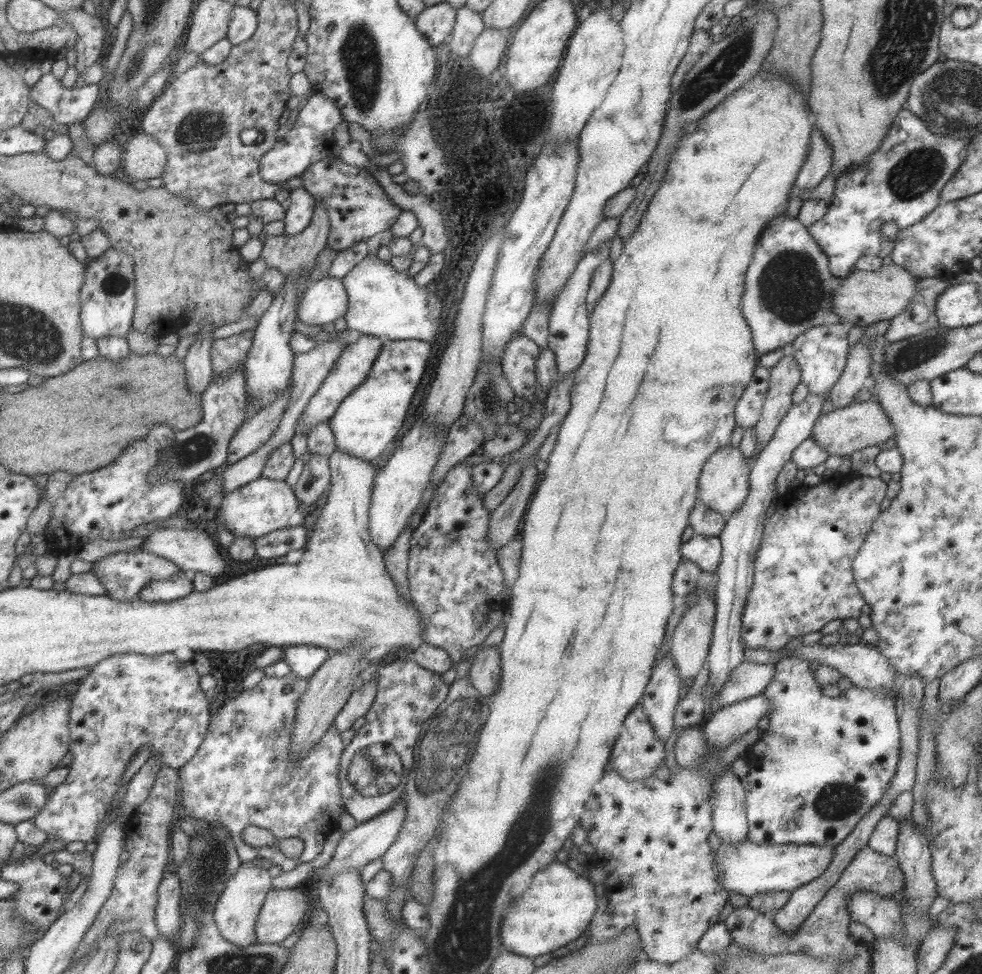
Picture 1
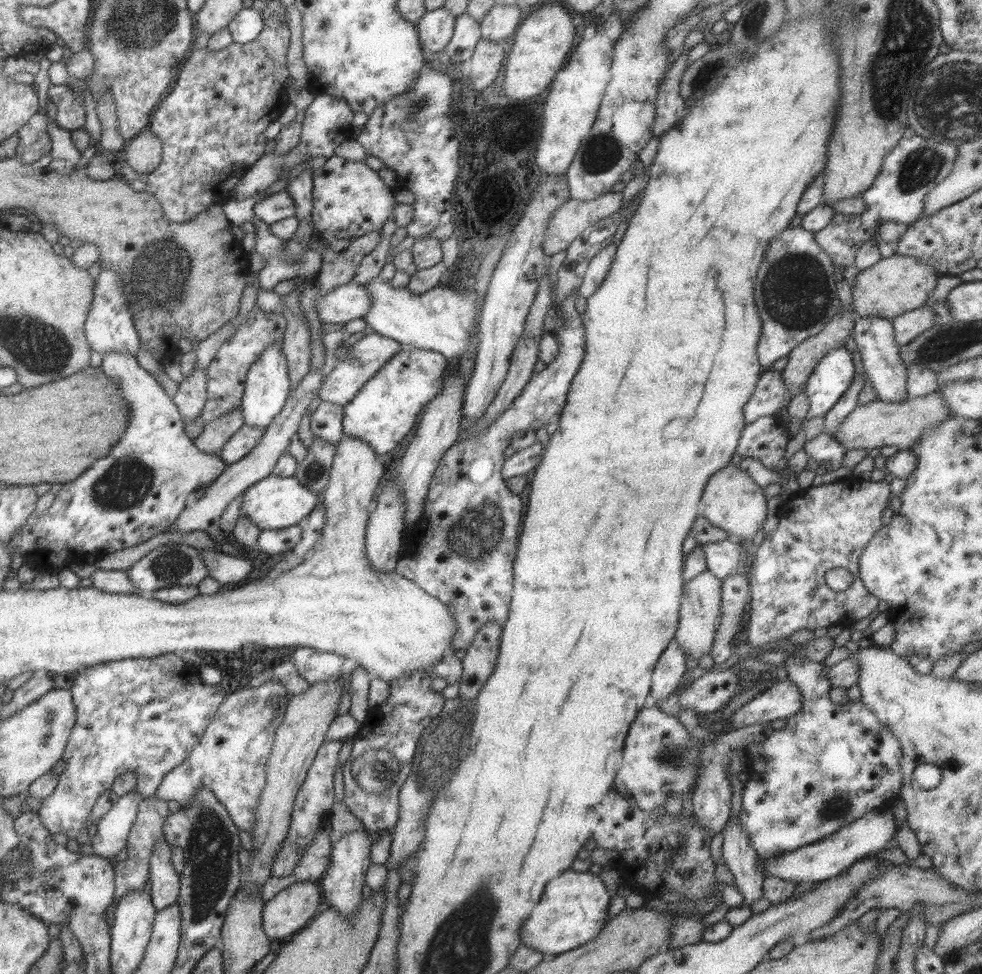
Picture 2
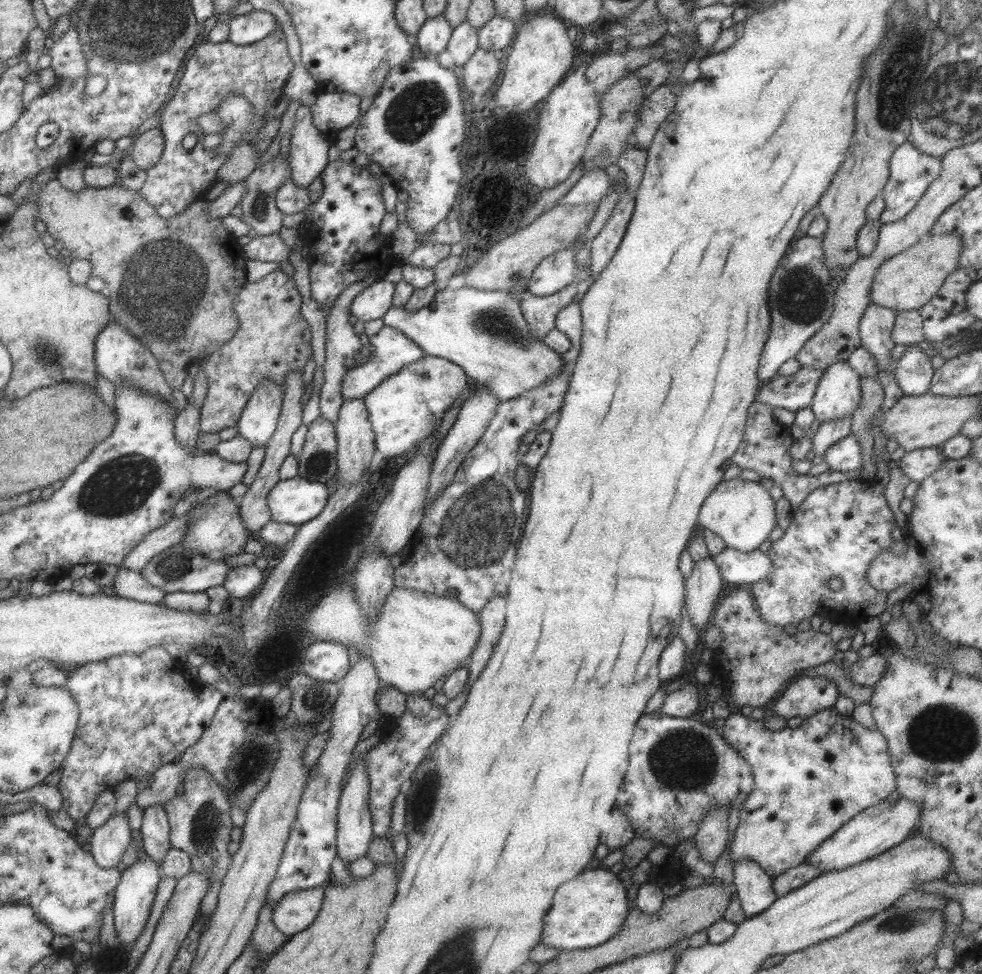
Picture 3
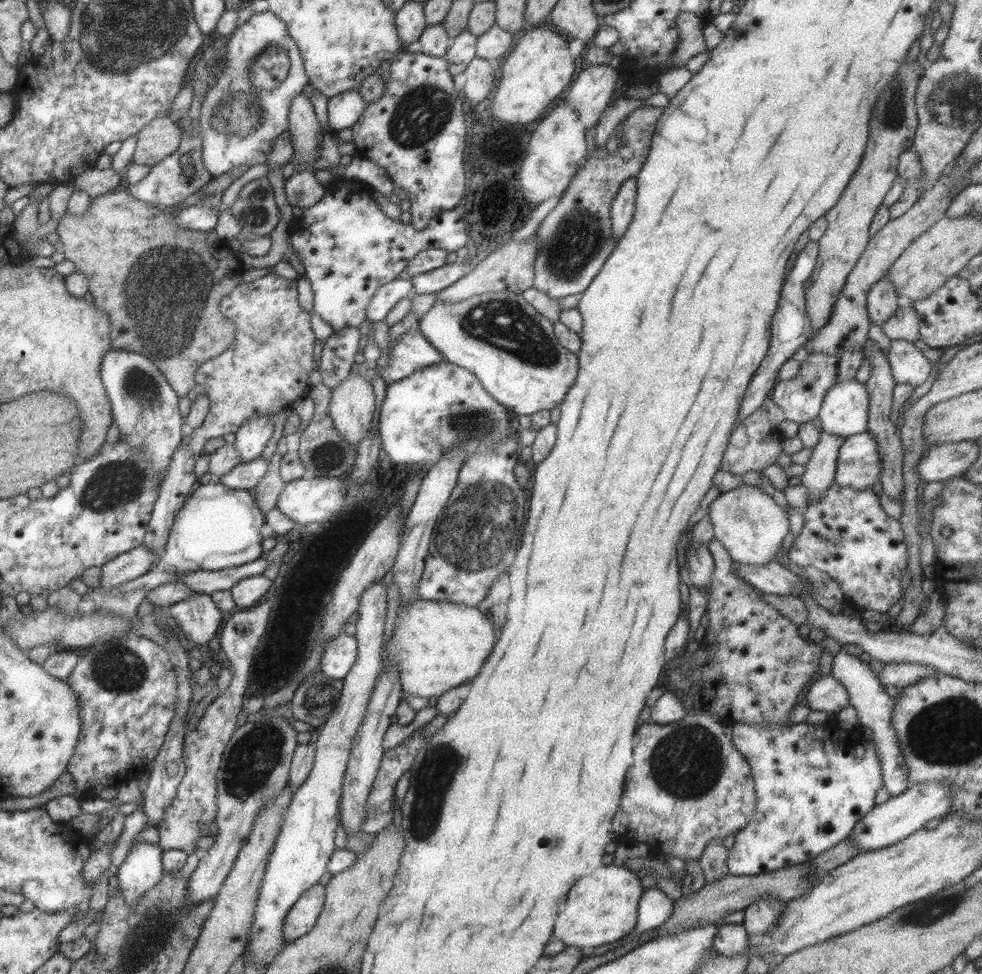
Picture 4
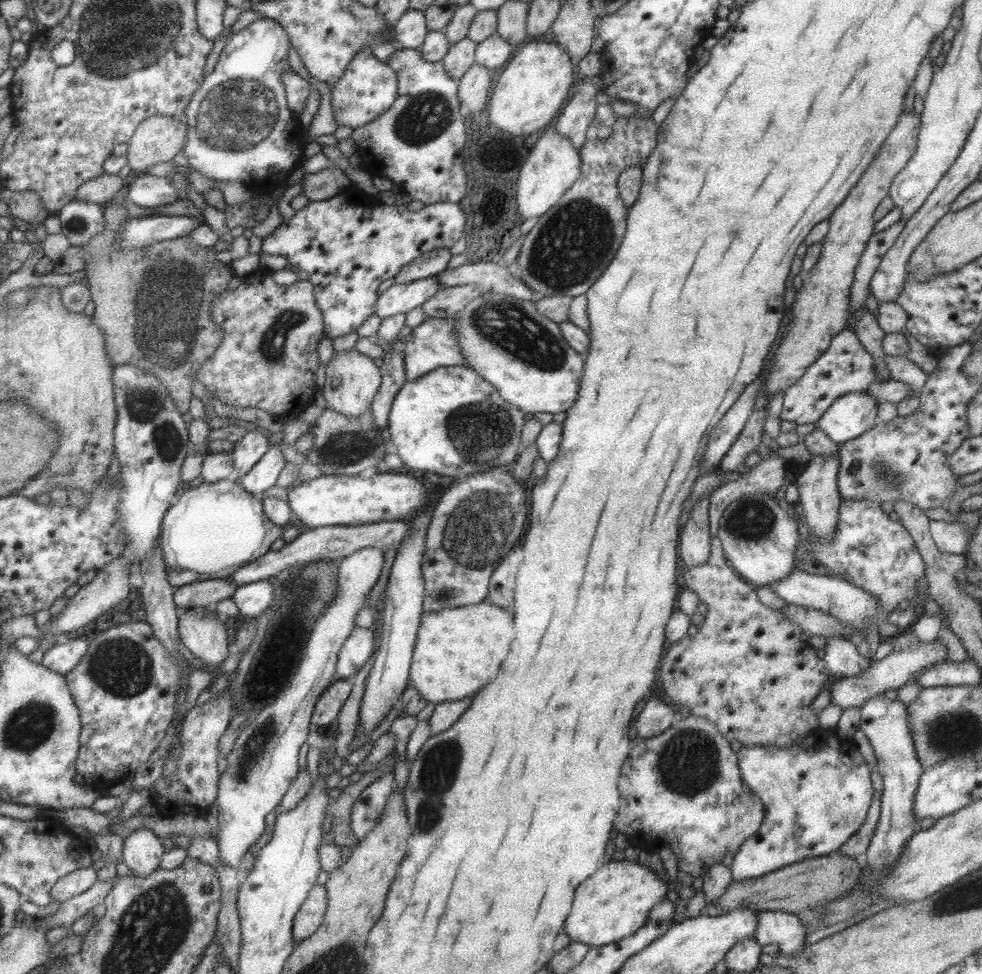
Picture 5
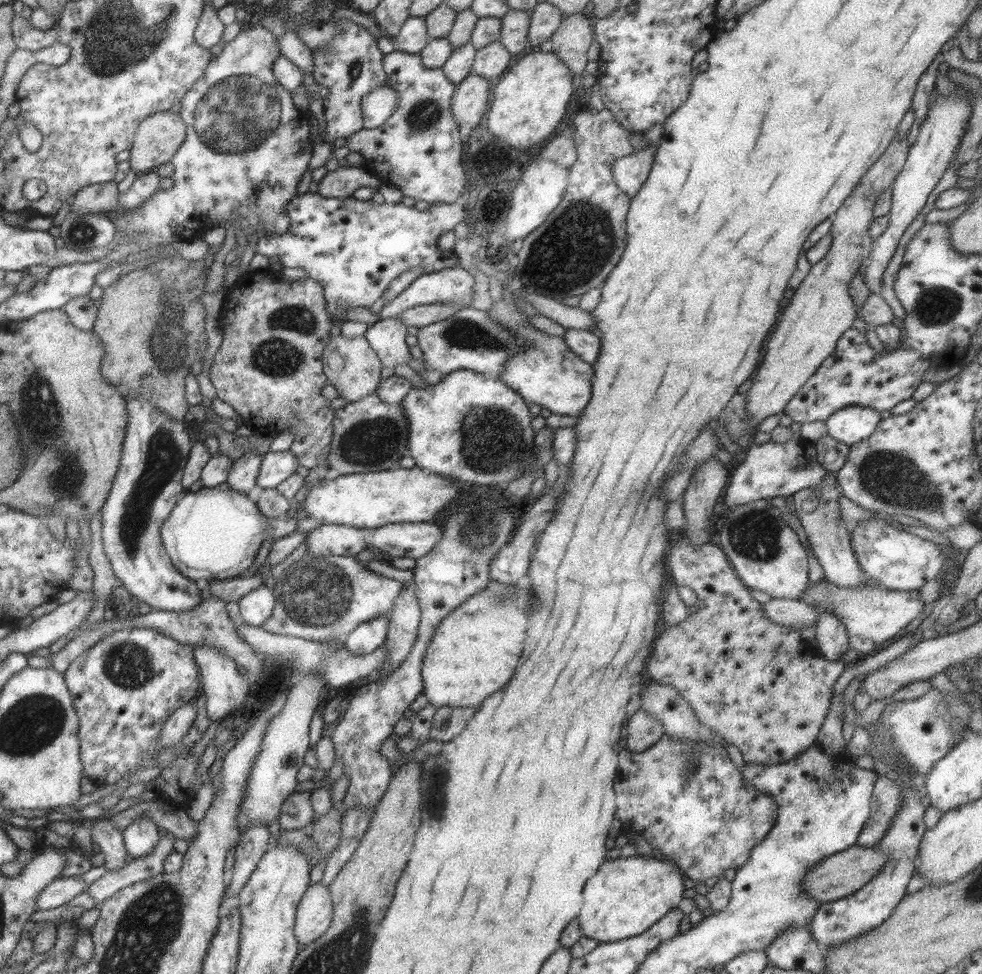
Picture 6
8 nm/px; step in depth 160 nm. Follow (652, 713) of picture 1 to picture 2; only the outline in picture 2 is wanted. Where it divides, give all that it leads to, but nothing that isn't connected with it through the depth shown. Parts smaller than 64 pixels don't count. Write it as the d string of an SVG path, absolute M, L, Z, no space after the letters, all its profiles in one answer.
M674 639L665 647L651 673L649 701L652 706L655 706L657 701L676 694L682 687L686 679L685 658Z

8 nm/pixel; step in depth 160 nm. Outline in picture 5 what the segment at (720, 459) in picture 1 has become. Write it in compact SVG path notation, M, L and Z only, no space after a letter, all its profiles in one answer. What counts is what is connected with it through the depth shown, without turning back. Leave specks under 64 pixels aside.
M755 494L732 500L723 509L716 537L733 571L756 588L785 580L785 575L796 569L795 547L800 545L796 521L775 500Z

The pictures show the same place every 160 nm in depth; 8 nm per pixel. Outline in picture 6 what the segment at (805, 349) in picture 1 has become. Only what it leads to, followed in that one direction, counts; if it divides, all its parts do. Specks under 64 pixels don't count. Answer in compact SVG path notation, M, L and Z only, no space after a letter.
M851 405L836 410L824 423L827 435L851 446L866 439L879 421L879 411L868 406Z

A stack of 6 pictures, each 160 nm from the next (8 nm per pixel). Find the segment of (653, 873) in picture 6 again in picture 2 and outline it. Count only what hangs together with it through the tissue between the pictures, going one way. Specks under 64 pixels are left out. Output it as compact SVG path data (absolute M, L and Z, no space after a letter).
M563 870L545 884L539 902L533 906L527 920L521 922L519 938L527 948L541 952L546 957L577 948L597 936L607 922L605 917L610 898L598 875Z

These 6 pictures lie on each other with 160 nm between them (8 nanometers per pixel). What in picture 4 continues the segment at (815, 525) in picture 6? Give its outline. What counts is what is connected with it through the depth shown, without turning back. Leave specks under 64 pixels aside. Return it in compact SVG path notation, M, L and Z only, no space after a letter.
M820 431L819 440L813 445L810 459L800 476L801 484L807 487L809 503L818 501L825 489L834 482L838 450L843 439L842 436Z

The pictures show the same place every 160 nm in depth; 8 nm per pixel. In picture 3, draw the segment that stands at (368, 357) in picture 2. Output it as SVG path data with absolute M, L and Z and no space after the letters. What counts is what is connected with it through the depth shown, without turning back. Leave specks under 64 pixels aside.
M382 326L377 333L369 338L370 345L374 348L374 356L367 358L365 364L353 366L341 377L340 393L343 398L362 398L375 388L383 379L399 372L405 364L421 358L424 352L405 335L390 326Z

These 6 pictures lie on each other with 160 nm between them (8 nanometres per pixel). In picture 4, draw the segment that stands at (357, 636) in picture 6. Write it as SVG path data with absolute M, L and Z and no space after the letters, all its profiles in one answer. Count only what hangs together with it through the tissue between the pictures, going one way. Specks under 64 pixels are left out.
M341 633L325 643L319 660L319 672L331 679L342 680L357 654L355 636Z

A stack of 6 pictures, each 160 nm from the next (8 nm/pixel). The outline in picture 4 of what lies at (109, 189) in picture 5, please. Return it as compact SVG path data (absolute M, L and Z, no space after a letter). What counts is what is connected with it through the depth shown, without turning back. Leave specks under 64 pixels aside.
M92 166L74 179L74 186L86 192L90 197L99 196L123 186L123 175L111 168L99 169Z

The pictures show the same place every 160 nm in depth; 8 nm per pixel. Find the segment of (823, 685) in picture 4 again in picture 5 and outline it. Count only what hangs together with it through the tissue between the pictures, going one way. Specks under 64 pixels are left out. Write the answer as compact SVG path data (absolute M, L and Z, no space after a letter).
M939 641L921 642L918 646L902 650L901 652L892 652L879 659L877 662L871 662L870 666L860 674L860 676L851 677L833 677L828 687L829 703L839 708L858 707L865 704L869 698L875 694L883 694L887 690L897 690L905 685L922 669L925 665L943 661L947 659L946 648Z

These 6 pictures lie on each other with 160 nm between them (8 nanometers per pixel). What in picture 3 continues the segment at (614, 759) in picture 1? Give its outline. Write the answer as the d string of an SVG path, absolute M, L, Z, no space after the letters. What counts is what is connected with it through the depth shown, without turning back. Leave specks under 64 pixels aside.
M661 711L643 713L633 729L623 784L614 800L615 806L631 820L635 838L661 840L676 833L676 838L682 838L680 841L693 839L700 818L711 807L719 805L729 813L731 802L740 808L745 796L752 791L753 777L749 764L733 747L727 747L722 737L720 729L705 723L698 716L679 718L667 716Z

